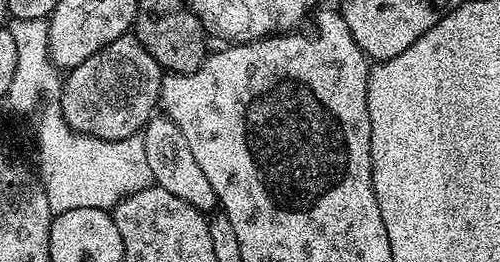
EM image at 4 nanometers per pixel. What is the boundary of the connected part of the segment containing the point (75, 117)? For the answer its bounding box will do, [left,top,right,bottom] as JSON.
[58,36,164,140]

